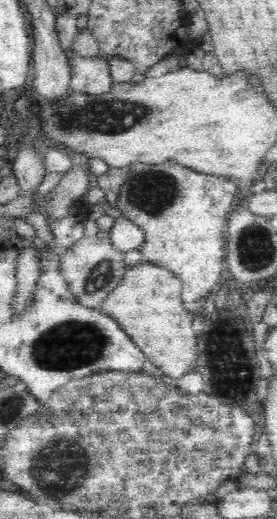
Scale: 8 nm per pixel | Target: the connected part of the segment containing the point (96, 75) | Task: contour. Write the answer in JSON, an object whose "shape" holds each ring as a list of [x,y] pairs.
{"shape":[[[70,54],[69,69],[70,90],[82,91],[86,94],[104,94],[112,86],[108,57],[102,54],[96,56]]]}

